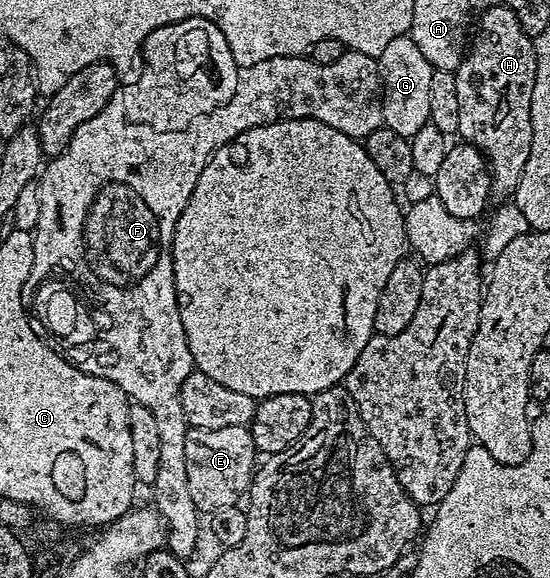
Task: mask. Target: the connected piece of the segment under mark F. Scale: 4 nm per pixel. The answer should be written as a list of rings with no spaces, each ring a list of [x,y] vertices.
[[[180,19],[175,21],[171,25],[163,25],[159,29],[155,29],[147,38],[145,39],[144,45],[141,47],[141,57],[143,60],[143,66],[141,68],[141,76],[139,81],[134,83],[127,83],[121,86],[118,86],[117,92],[113,95],[113,102],[107,104],[103,109],[103,113],[99,113],[95,117],[91,117],[91,121],[83,121],[83,125],[79,125],[79,129],[75,129],[75,133],[71,137],[71,145],[67,145],[67,149],[63,149],[63,153],[56,157],[50,158],[48,162],[44,164],[43,170],[39,175],[39,221],[37,222],[36,231],[32,232],[33,237],[33,253],[34,256],[41,257],[45,255],[43,263],[45,267],[50,267],[50,265],[61,265],[59,271],[73,271],[73,275],[79,275],[75,277],[75,285],[73,287],[93,287],[93,289],[76,289],[77,291],[93,291],[93,295],[97,295],[95,299],[101,299],[101,303],[105,307],[101,307],[99,311],[102,313],[101,317],[101,326],[105,328],[105,336],[102,336],[102,339],[105,343],[101,343],[101,347],[64,347],[61,350],[61,354],[65,356],[69,362],[75,364],[80,371],[86,371],[91,373],[95,377],[103,377],[107,381],[111,381],[115,385],[119,385],[123,390],[125,390],[126,395],[129,396],[130,400],[139,405],[143,405],[147,409],[151,409],[152,415],[155,417],[155,421],[159,428],[159,473],[155,476],[155,481],[151,484],[151,491],[153,491],[152,502],[155,504],[155,509],[160,512],[165,518],[165,527],[169,530],[169,537],[167,540],[168,550],[172,551],[173,554],[180,557],[180,559],[188,560],[190,558],[189,554],[197,547],[197,538],[201,535],[201,523],[197,518],[199,518],[199,512],[195,501],[191,498],[191,485],[187,481],[187,433],[191,430],[187,417],[183,413],[183,401],[181,400],[181,390],[183,389],[183,381],[187,381],[187,377],[192,371],[194,371],[193,358],[191,357],[191,349],[189,348],[189,342],[187,341],[187,333],[183,329],[183,321],[179,317],[179,305],[177,304],[177,290],[175,289],[175,273],[173,272],[173,238],[175,237],[175,225],[179,221],[179,213],[183,213],[183,209],[187,205],[187,201],[191,197],[191,193],[195,189],[195,181],[199,181],[200,173],[203,173],[203,169],[206,168],[207,161],[210,160],[210,157],[213,155],[214,151],[219,150],[224,143],[230,143],[232,139],[239,133],[243,133],[247,129],[255,129],[256,127],[264,127],[267,123],[278,123],[284,119],[314,119],[319,121],[323,125],[331,125],[331,129],[339,129],[339,133],[347,133],[347,137],[356,139],[358,141],[364,140],[365,136],[369,135],[375,129],[379,129],[383,125],[383,105],[381,104],[381,69],[378,63],[378,60],[372,55],[367,53],[359,53],[358,51],[351,51],[346,49],[343,53],[343,57],[339,57],[339,61],[331,61],[331,65],[322,65],[321,63],[316,63],[312,57],[302,57],[299,55],[288,55],[287,57],[271,57],[267,61],[259,61],[255,65],[250,67],[240,67],[235,61],[235,57],[231,57],[231,45],[227,45],[227,37],[222,33],[219,28],[213,24],[210,19]]]

